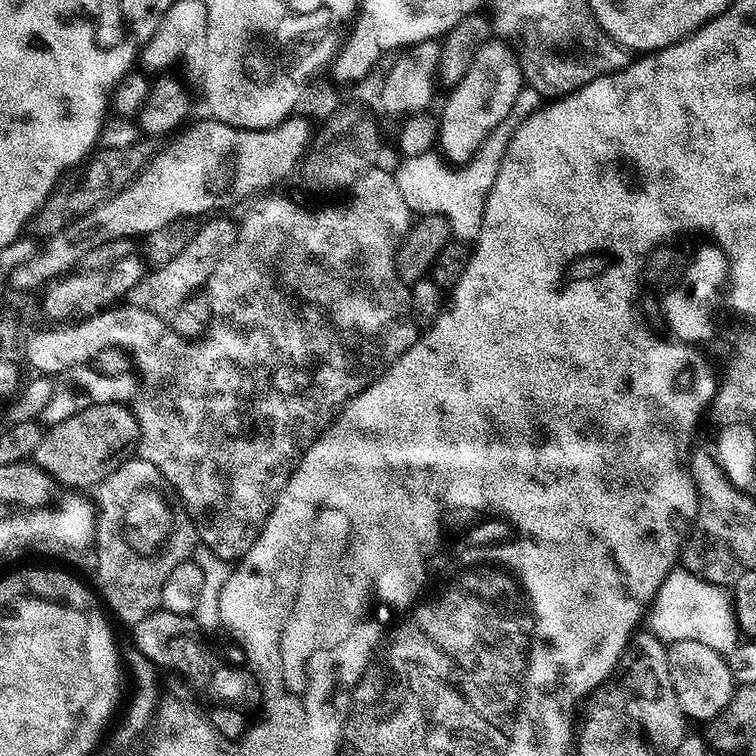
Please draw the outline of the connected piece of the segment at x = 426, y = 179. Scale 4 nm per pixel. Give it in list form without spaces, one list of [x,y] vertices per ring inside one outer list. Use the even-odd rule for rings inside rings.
[[[527,86],[521,88],[518,98],[514,98],[514,106],[510,106],[510,114],[506,114],[506,118],[502,118],[502,122],[494,126],[494,130],[485,138],[481,148],[474,153],[467,164],[460,167],[448,167],[435,151],[405,157],[400,162],[402,164],[398,170],[395,169],[394,175],[407,208],[418,216],[444,215],[451,223],[452,234],[457,241],[475,243],[478,234],[482,234],[486,198],[494,186],[494,178],[498,178],[506,146],[514,130],[518,130],[524,119],[541,107],[541,104],[542,97],[538,90]]]

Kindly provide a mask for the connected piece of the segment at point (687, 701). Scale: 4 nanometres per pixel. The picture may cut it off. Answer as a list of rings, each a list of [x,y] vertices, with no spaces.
[[[687,640],[670,645],[668,661],[678,706],[689,721],[711,722],[728,709],[738,684],[731,674],[729,661],[721,653],[710,650],[710,646],[702,646],[702,642]]]

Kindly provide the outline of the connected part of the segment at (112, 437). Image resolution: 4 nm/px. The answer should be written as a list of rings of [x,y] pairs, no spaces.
[[[123,404],[90,406],[62,422],[51,425],[38,442],[34,460],[68,490],[95,489],[118,466],[137,451],[140,426],[135,411]]]

